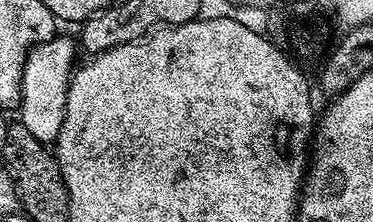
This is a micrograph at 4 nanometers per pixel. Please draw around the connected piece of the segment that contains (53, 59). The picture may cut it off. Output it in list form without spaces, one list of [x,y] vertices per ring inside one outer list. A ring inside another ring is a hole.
[[[58,33],[50,40],[35,45],[23,65],[22,95],[18,106],[20,123],[34,139],[47,145],[55,142],[65,121],[65,105],[75,66],[74,51],[76,52],[75,38]]]

